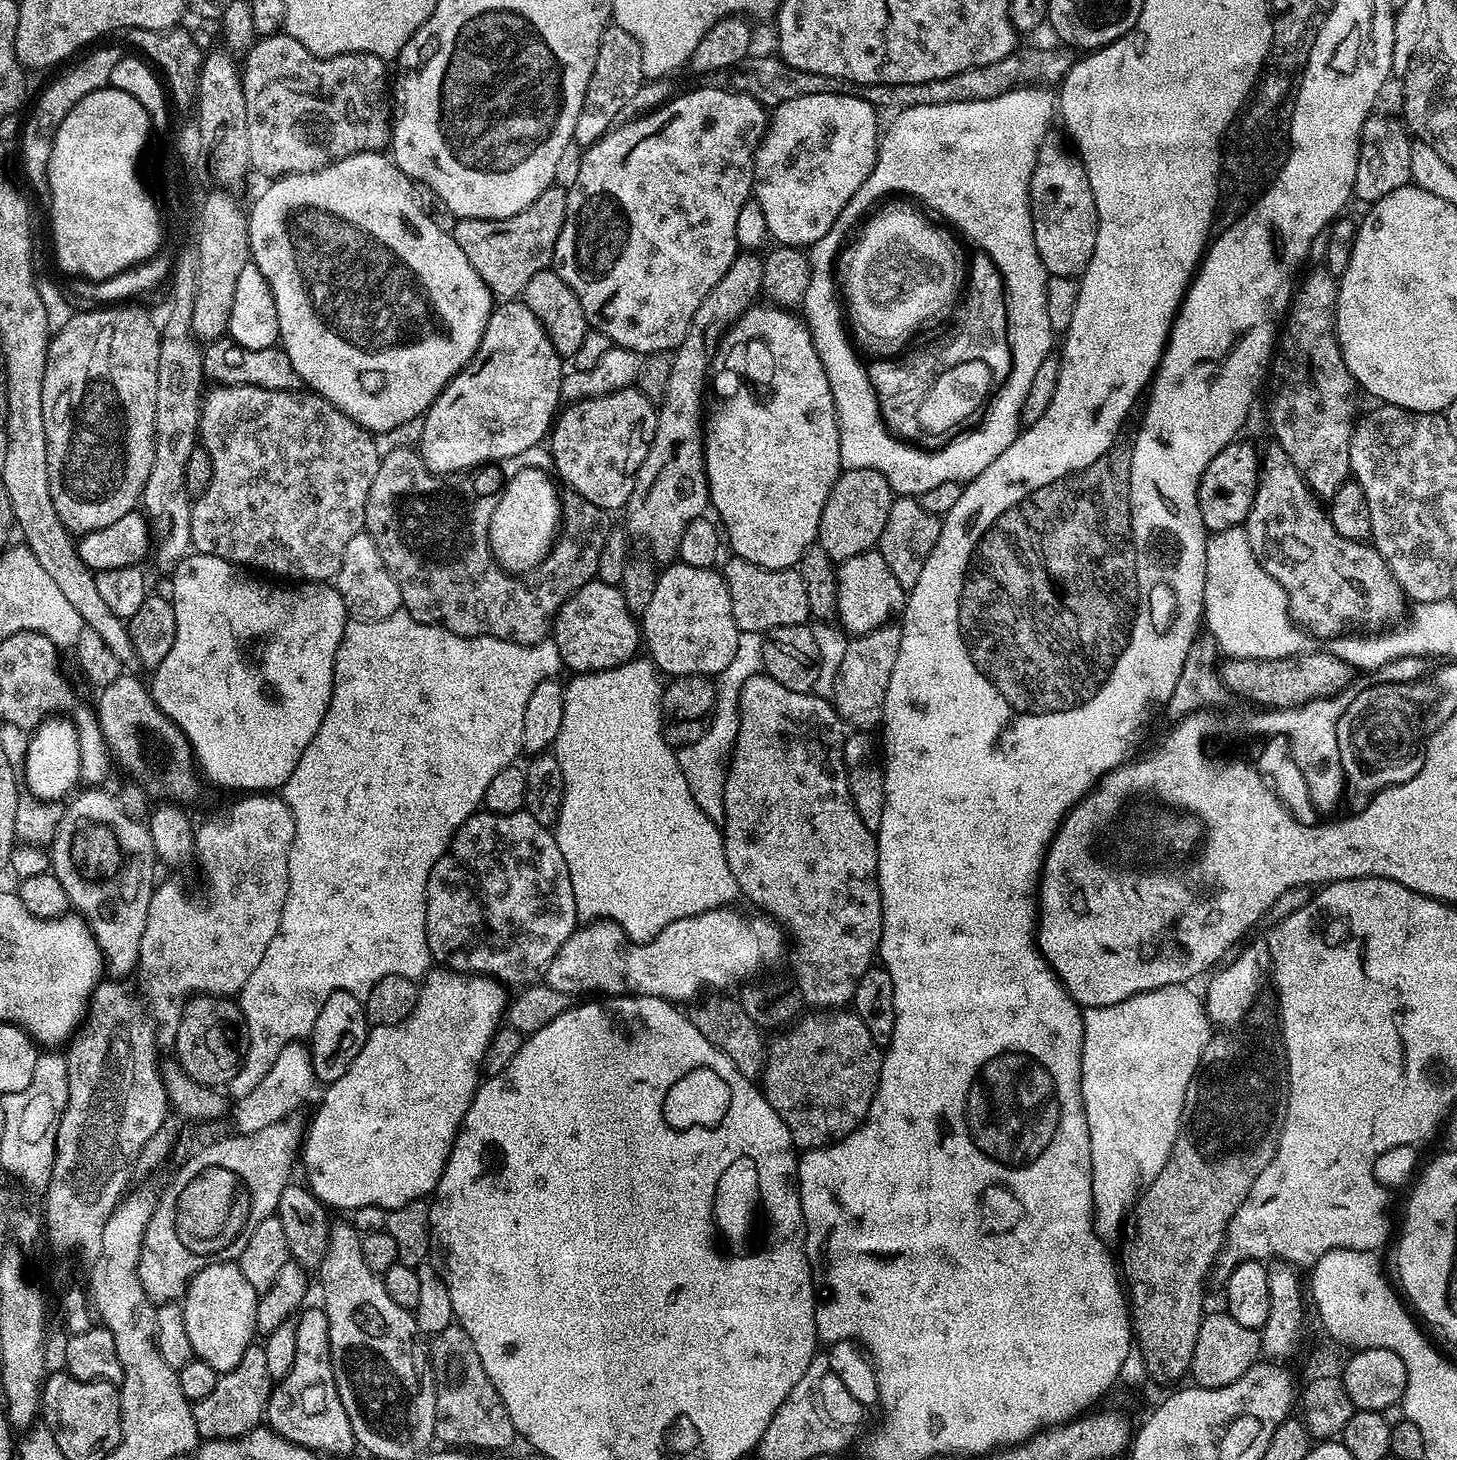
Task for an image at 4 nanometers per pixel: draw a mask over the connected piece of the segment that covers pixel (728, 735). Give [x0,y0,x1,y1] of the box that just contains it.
[679,632,764,822]

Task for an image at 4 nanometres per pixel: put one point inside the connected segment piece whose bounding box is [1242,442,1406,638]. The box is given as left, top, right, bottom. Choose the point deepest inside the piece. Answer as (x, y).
(1328, 580)

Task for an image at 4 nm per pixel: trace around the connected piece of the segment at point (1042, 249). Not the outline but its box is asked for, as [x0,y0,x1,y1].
[1026,134,1098,278]

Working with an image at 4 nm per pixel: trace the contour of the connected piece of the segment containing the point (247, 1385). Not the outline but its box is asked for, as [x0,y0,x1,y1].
[192,1342,274,1440]

